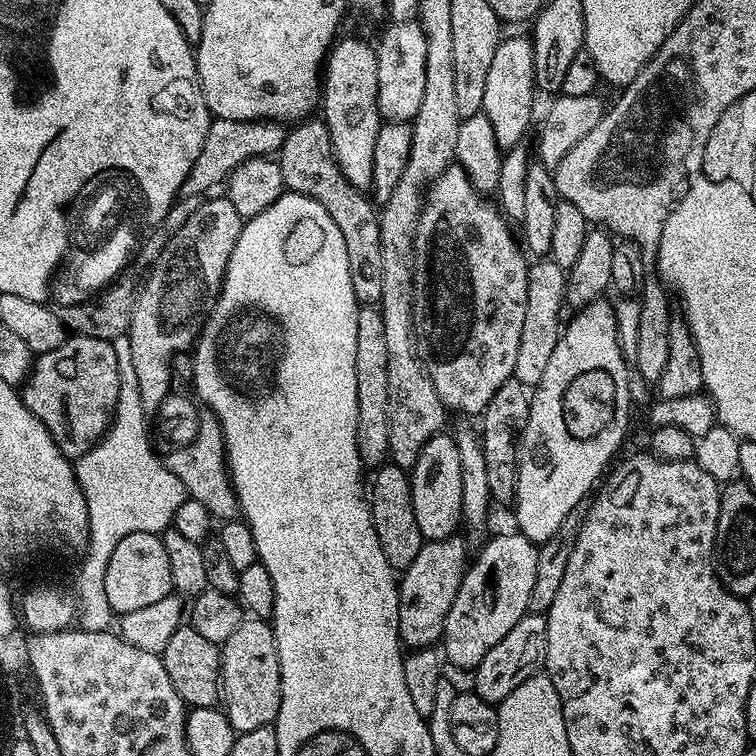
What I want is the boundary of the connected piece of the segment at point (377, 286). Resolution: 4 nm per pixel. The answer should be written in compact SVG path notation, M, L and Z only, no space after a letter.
M323 119L300 124L284 140L278 163L282 170L285 189L300 192L318 201L334 218L346 242L346 258L350 262L350 282L357 301L364 306L375 305L382 298L382 242L380 218L373 201L346 178L336 161L330 130Z

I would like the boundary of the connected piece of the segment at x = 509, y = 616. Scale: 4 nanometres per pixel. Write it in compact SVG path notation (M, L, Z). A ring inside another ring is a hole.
M519 534L513 536L496 536L476 556L476 561L467 565L462 582L458 586L458 594L452 598L456 608L464 604L464 616L468 616L468 624L452 624L452 616L444 615L444 635L442 652L447 663L456 668L475 670L486 654L495 648L503 638L518 625L520 619L528 615L534 594L534 578L542 566L537 545L527 541Z

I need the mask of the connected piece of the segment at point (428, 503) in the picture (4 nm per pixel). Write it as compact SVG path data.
M431 436L422 446L418 458L410 468L414 519L425 541L441 540L453 535L462 521L462 462L458 458L461 445L452 436Z

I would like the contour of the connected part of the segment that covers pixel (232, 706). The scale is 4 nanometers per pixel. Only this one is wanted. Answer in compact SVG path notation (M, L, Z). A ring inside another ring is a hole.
M248 618L226 638L220 648L220 694L218 707L230 722L230 726L238 734L258 730L258 726L266 726L275 721L280 709L280 663L276 639L272 633L271 623L264 618Z

